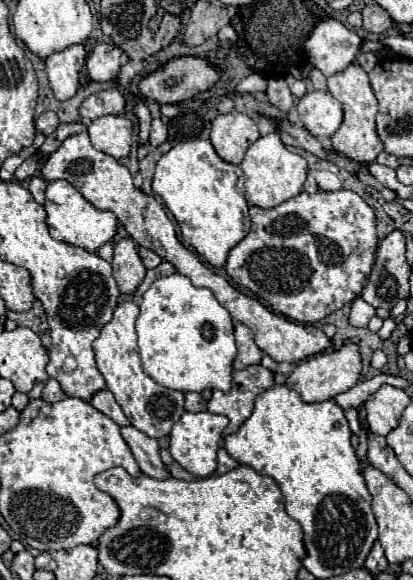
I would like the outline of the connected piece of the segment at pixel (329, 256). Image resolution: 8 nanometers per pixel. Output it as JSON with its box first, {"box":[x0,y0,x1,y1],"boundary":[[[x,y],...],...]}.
{"box":[225,192,377,324],"boundary":[[[301,192],[271,210],[251,206],[249,214],[251,230],[229,252],[225,270],[235,284],[263,298],[275,314],[311,324],[361,296],[375,264],[377,218],[357,192]]]}

